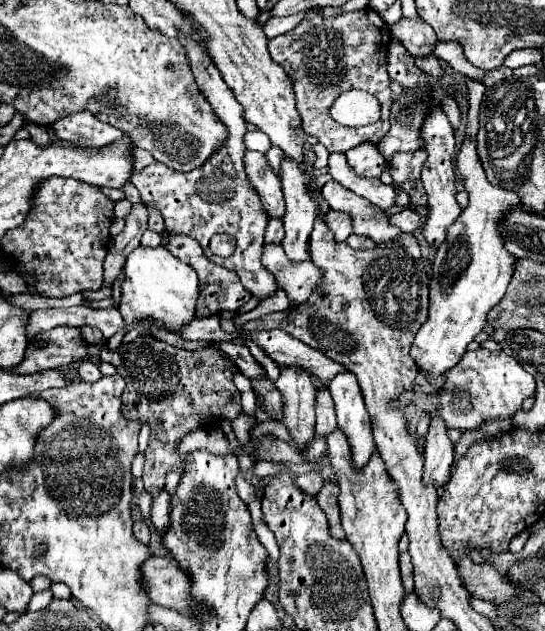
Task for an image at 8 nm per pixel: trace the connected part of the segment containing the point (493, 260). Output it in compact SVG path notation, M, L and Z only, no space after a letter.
M465 137L465 141L461 143L461 147L457 151L455 161L457 161L457 175L463 179L465 191L469 193L469 205L455 219L455 223L449 225L447 237L437 251L437 257L433 261L433 271L431 271L433 277L429 283L429 319L419 329L419 333L415 335L413 345L411 345L411 355L413 355L415 363L423 371L427 371L431 377L439 377L441 373L445 373L453 365L457 365L457 361L465 353L465 347L473 341L473 337L477 333L483 331L489 309L493 305L497 305L507 291L507 285L513 275L513 263L515 263L515 257L505 249L505 239L499 231L499 225L515 209L515 193L501 185L493 185L487 181L481 159L477 155L477 141L473 137Z

